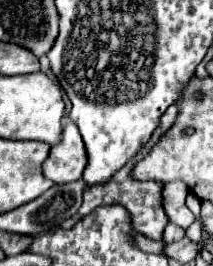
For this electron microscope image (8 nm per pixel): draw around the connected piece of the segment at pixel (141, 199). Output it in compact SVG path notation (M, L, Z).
M134 158L126 166L122 166L116 172L116 176L112 176L108 182L94 184L92 188L88 188L84 193L83 202L78 210L78 214L62 222L60 227L64 229L72 228L81 217L86 216L88 212L92 212L94 208L98 208L102 204L124 204L124 208L128 208L128 212L132 216L132 224L134 224L134 230L136 232L144 234L150 240L162 240L164 228L170 222L168 216L166 216L166 212L164 212L164 206L162 206L162 188L164 188L164 184L162 182L156 182L156 180L148 180L148 182L132 180L130 178L132 166L134 166Z

